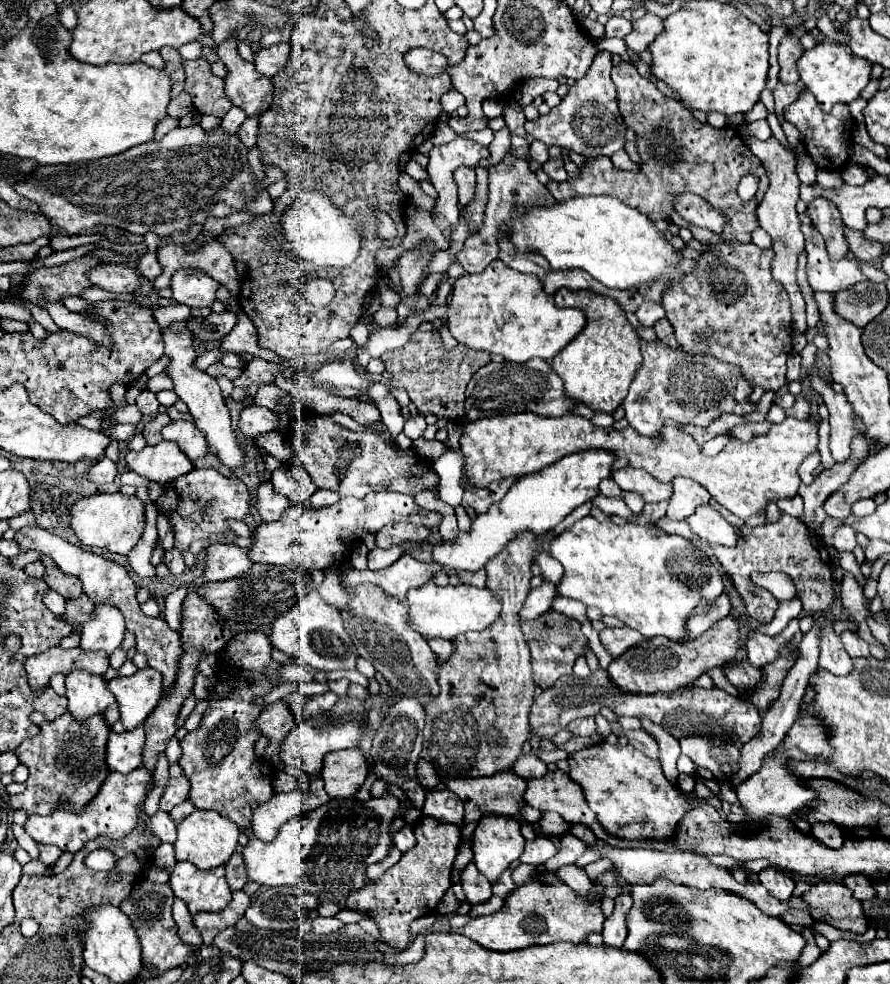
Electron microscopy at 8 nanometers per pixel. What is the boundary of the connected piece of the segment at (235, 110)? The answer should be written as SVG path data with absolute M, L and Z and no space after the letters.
M231 107L227 111L227 115L221 119L221 129L227 133L237 133L245 119L247 119L247 115L239 107Z

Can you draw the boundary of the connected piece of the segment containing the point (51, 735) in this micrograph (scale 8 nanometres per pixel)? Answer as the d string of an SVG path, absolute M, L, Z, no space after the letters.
M71 713L45 723L39 735L15 749L19 761L29 767L29 779L25 793L11 797L13 809L25 809L27 815L49 815L59 805L69 805L71 809L85 807L109 775L105 765L109 731L103 715L93 715L85 725L75 721Z

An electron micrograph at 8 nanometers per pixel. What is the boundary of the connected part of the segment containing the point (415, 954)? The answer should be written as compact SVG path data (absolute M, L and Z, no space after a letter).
M425 929L423 933L419 933L415 937L415 941L401 953L395 953L395 955L385 955L387 963L395 963L395 965L405 965L405 963L415 963L423 957L423 945L425 945L425 935L431 933L431 929Z

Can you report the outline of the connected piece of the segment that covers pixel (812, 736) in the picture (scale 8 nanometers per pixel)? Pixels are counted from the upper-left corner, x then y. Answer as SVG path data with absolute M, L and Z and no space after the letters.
M809 713L799 715L799 721L795 721L795 725L789 729L783 741L783 747L799 747L807 755L823 755L823 757L831 755L825 725Z

